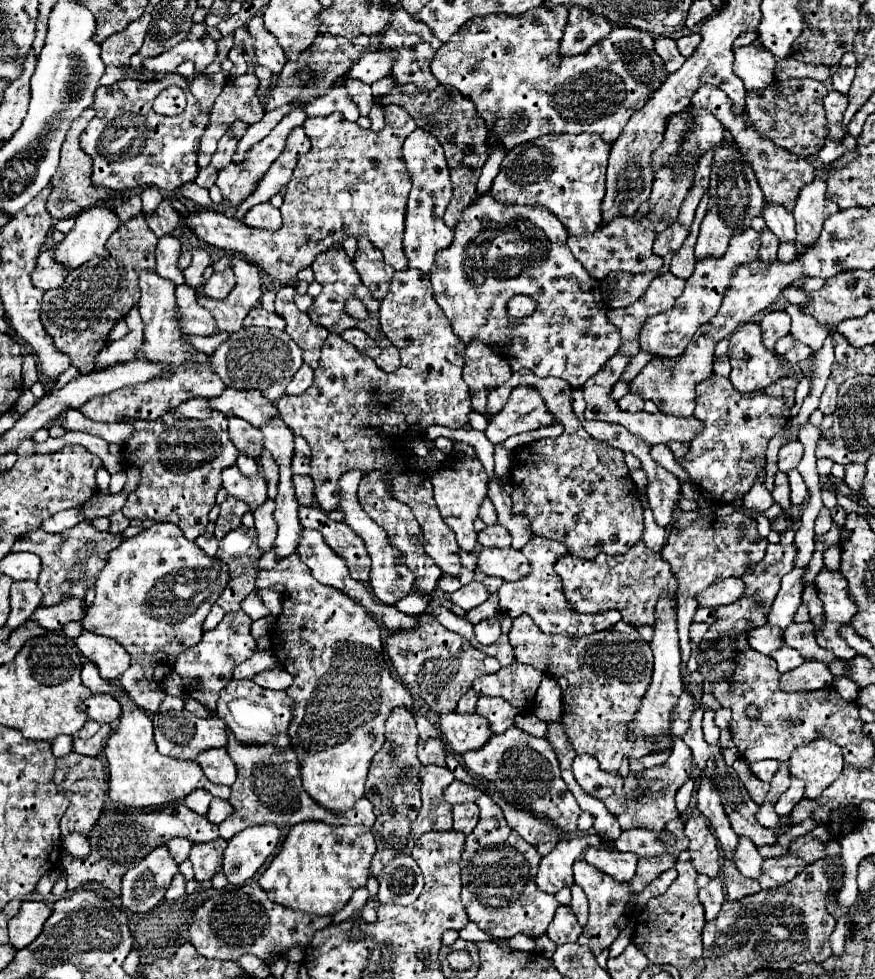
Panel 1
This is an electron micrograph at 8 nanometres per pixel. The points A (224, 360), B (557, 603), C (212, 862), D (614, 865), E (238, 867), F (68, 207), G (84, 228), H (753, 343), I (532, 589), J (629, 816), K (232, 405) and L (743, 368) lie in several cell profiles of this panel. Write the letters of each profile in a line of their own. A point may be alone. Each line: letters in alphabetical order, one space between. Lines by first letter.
A
B I
C
D
E
F
G
H L
J
K

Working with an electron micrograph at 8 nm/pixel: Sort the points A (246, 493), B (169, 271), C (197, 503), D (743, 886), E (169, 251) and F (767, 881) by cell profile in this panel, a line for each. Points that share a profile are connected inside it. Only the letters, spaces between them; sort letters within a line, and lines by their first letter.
A
B E
C
D
F

